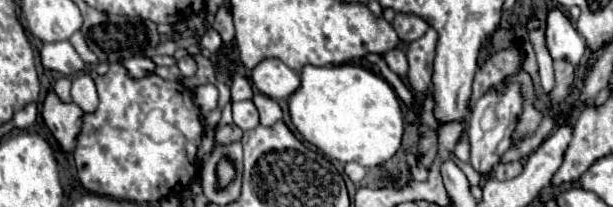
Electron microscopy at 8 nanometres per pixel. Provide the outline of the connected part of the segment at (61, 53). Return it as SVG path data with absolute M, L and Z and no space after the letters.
M69 41L45 43L41 49L41 63L45 69L55 69L65 77L79 73L85 67L83 59L77 55Z

